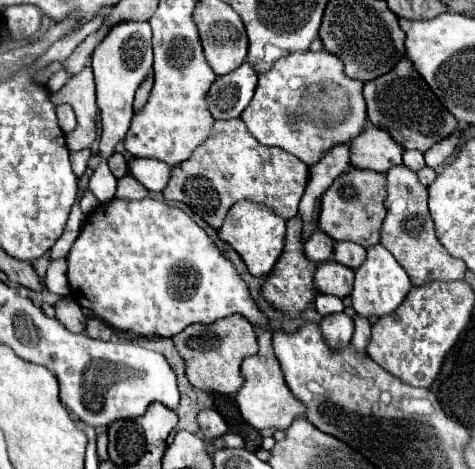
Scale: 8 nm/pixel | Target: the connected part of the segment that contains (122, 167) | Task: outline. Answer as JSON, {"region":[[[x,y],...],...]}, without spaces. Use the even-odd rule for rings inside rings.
{"region":[[[114,153],[108,159],[108,165],[110,165],[110,171],[114,173],[116,179],[122,179],[124,175],[128,175],[128,163],[126,163],[126,159],[120,153]]]}

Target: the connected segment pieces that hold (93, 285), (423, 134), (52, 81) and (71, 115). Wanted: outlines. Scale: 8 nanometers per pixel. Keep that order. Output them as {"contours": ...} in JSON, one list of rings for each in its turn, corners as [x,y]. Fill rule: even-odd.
{"contours":[[[[108,201],[86,217],[78,241],[68,253],[68,281],[72,299],[90,309],[98,319],[120,331],[132,331],[142,337],[174,337],[192,323],[214,323],[228,315],[242,315],[254,327],[268,325],[268,317],[252,299],[246,281],[226,259],[208,233],[198,227],[182,209],[154,201]]],[[[402,57],[390,73],[364,83],[364,99],[372,125],[386,129],[402,149],[418,149],[424,153],[458,129],[456,117],[436,99],[420,73],[416,73],[412,61],[406,57]]],[[[62,67],[60,71],[56,71],[50,79],[48,79],[48,89],[54,93],[54,91],[60,91],[64,85],[66,85],[66,81],[70,79],[70,73]]],[[[62,105],[62,110],[56,110],[58,124],[62,127],[64,134],[69,134],[76,127],[76,116],[70,105]]]]}

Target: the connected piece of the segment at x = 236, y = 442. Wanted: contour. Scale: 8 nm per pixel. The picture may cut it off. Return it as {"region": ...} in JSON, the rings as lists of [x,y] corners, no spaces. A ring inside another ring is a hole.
{"region":[[[226,433],[226,435],[218,437],[218,439],[214,439],[212,445],[214,445],[216,449],[222,449],[222,447],[244,447],[244,441],[242,441],[242,437],[236,435],[236,433]]]}

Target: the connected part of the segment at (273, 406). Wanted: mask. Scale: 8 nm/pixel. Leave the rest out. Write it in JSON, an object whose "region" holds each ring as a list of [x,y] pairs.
{"region":[[[262,331],[258,333],[258,353],[252,357],[246,357],[242,361],[242,377],[244,377],[244,385],[238,389],[236,393],[236,405],[240,409],[242,419],[252,425],[254,429],[286,429],[286,425],[290,425],[296,417],[302,417],[304,413],[304,405],[290,393],[290,389],[286,387],[280,363],[272,351],[272,333],[270,331]]]}

